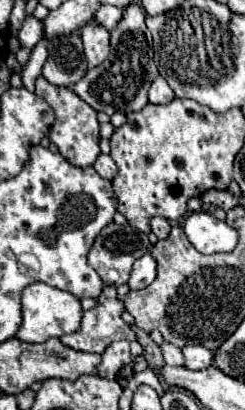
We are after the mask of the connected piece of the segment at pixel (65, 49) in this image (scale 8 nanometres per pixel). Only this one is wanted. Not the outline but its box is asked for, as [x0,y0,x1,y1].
[42,33,86,87]

